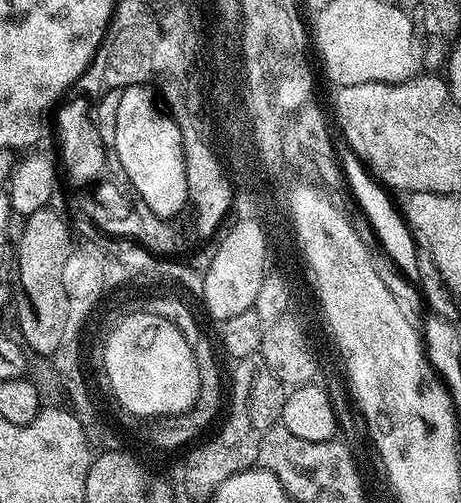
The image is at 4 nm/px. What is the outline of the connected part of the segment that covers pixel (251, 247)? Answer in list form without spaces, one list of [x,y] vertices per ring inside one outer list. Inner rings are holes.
[[[254,219],[236,220],[236,223],[224,234],[224,239],[216,246],[212,259],[208,262],[208,270],[204,275],[203,309],[212,318],[217,318],[217,323],[222,324],[230,316],[238,316],[238,312],[246,312],[253,309],[258,296],[258,290],[262,287],[265,269],[269,265],[268,242],[264,239],[264,226]]]

